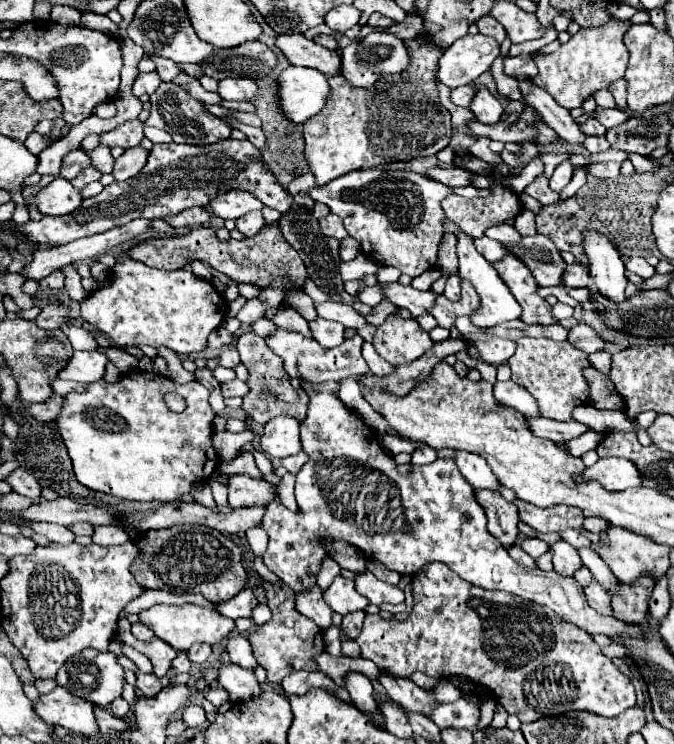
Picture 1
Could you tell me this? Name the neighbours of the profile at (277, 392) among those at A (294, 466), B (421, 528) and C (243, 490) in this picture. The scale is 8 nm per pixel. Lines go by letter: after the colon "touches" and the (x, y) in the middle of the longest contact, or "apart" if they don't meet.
A: apart
B: touches (307, 403)
C: apart

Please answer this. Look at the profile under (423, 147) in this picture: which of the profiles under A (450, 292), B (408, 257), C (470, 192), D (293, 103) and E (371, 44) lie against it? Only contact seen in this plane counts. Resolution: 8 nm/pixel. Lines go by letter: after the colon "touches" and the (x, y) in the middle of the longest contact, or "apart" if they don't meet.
A: apart
B: touches (350, 172)
C: apart
D: touches (323, 105)
E: touches (383, 75)

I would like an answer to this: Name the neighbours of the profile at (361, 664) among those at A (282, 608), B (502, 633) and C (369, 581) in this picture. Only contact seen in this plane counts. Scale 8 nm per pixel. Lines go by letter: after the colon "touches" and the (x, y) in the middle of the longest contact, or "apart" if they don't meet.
A: touches (314, 659)
B: touches (370, 660)
C: apart

